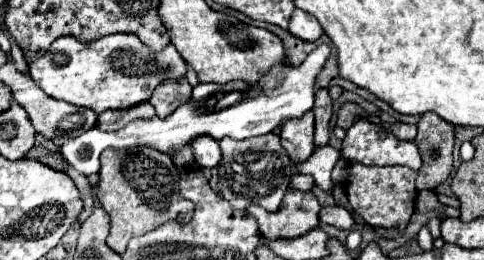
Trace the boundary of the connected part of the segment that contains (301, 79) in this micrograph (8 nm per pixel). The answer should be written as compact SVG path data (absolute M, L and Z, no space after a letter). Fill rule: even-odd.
M319 44L301 66L293 68L291 64L279 64L273 66L259 84L251 86L245 82L229 82L229 84L197 84L193 86L191 98L181 104L175 112L171 112L167 118L139 118L129 122L117 132L105 132L101 128L91 128L75 138L69 138L61 146L61 154L65 160L83 176L91 176L99 172L99 156L103 150L111 148L115 152L125 152L125 150L139 150L139 148L153 148L161 154L175 156L181 152L185 144L189 144L193 138L207 134L213 136L215 140L221 140L223 136L229 136L233 140L243 140L251 136L261 136L271 132L279 122L289 120L289 118L299 118L307 110L313 108L313 98L315 98L315 76L323 68L331 48L327 44ZM239 90L243 98L227 108L221 108L221 100L225 94Z

